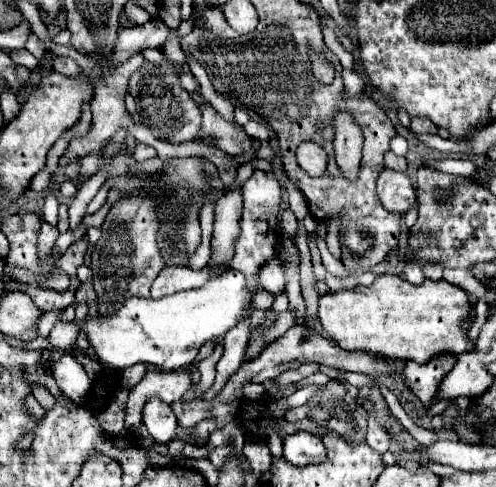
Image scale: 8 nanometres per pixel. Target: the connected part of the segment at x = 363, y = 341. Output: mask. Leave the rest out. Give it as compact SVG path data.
M380 274L372 286L328 292L320 296L318 318L326 334L344 350L364 350L386 358L430 362L434 356L460 356L476 342L468 338L466 322L472 314L470 294L446 280L424 280L420 286L392 274Z

